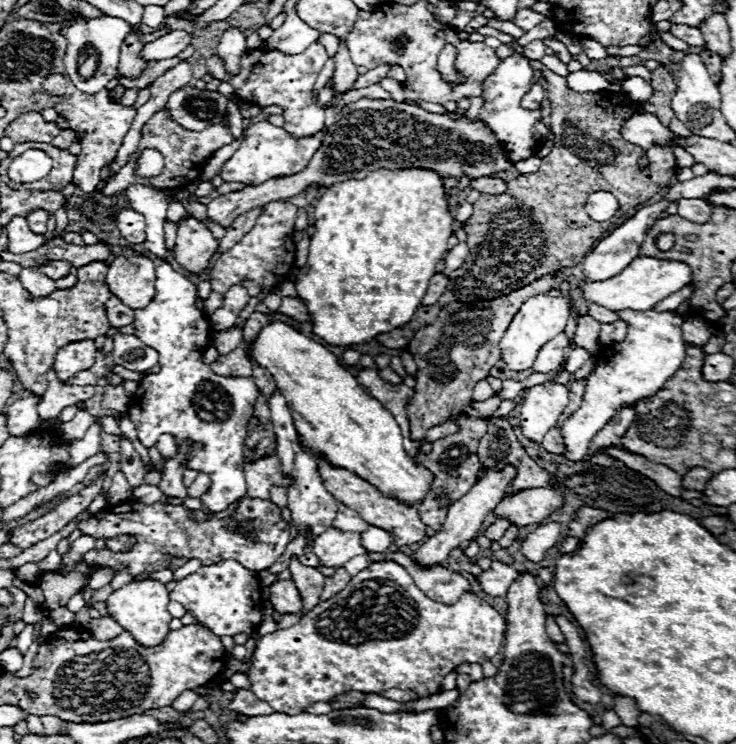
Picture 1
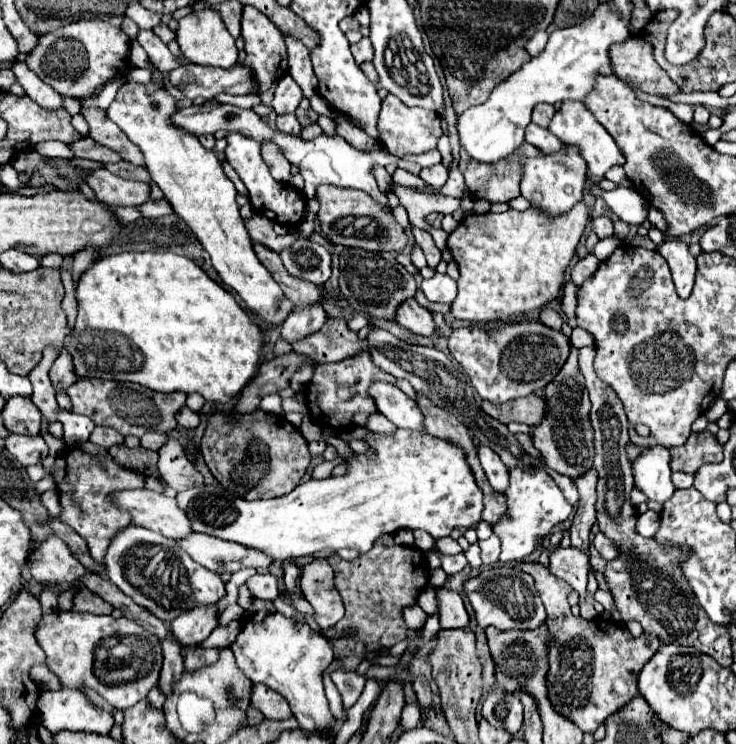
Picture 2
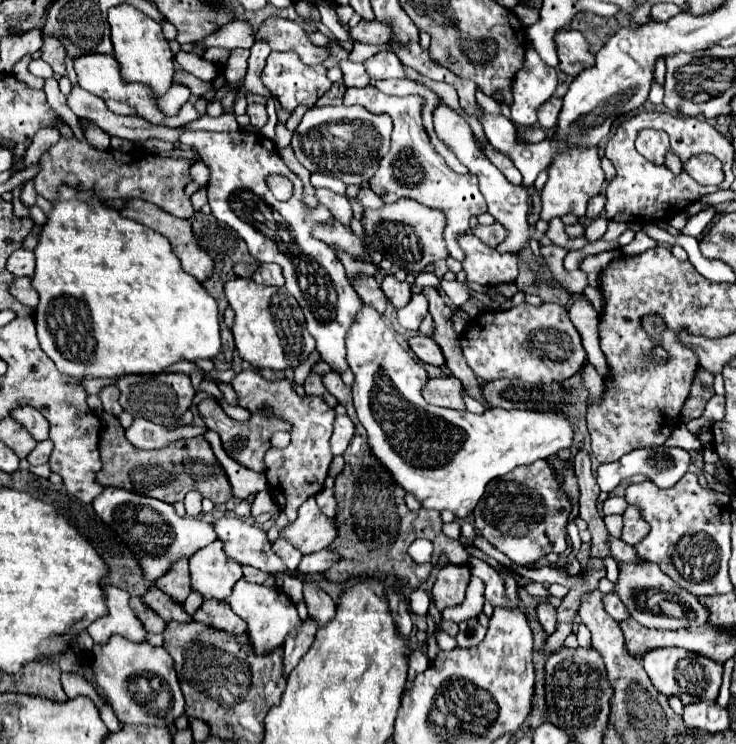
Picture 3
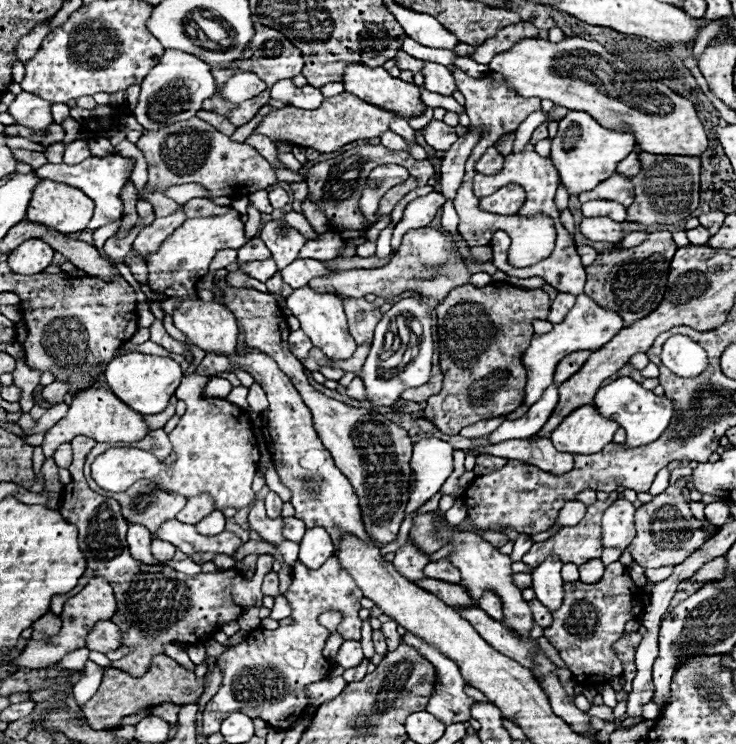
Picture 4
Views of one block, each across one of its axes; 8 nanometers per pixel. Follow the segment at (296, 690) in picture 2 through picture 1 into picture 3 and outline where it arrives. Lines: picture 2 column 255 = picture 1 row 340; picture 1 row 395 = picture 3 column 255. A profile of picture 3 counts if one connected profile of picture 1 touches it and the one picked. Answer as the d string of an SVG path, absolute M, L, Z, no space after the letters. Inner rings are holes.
M244 578L234 584L234 590L226 604L232 608L236 616L240 616L248 624L248 638L254 648L254 654L270 654L284 646L288 634L302 626L302 620L296 612L294 602L280 588L266 588L258 584L250 584Z

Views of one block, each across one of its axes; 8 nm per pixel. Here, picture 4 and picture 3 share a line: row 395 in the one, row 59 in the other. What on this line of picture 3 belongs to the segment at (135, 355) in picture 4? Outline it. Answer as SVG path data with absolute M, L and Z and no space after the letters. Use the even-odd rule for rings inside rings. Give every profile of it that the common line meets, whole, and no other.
M130 4L114 6L114 10L108 10L108 24L112 28L112 44L114 44L114 58L120 64L120 76L126 84L142 84L150 88L154 98L162 98L170 86L176 82L176 66L174 66L174 54L170 50L170 44L166 42L162 34L162 26L158 26L150 16L136 10Z

